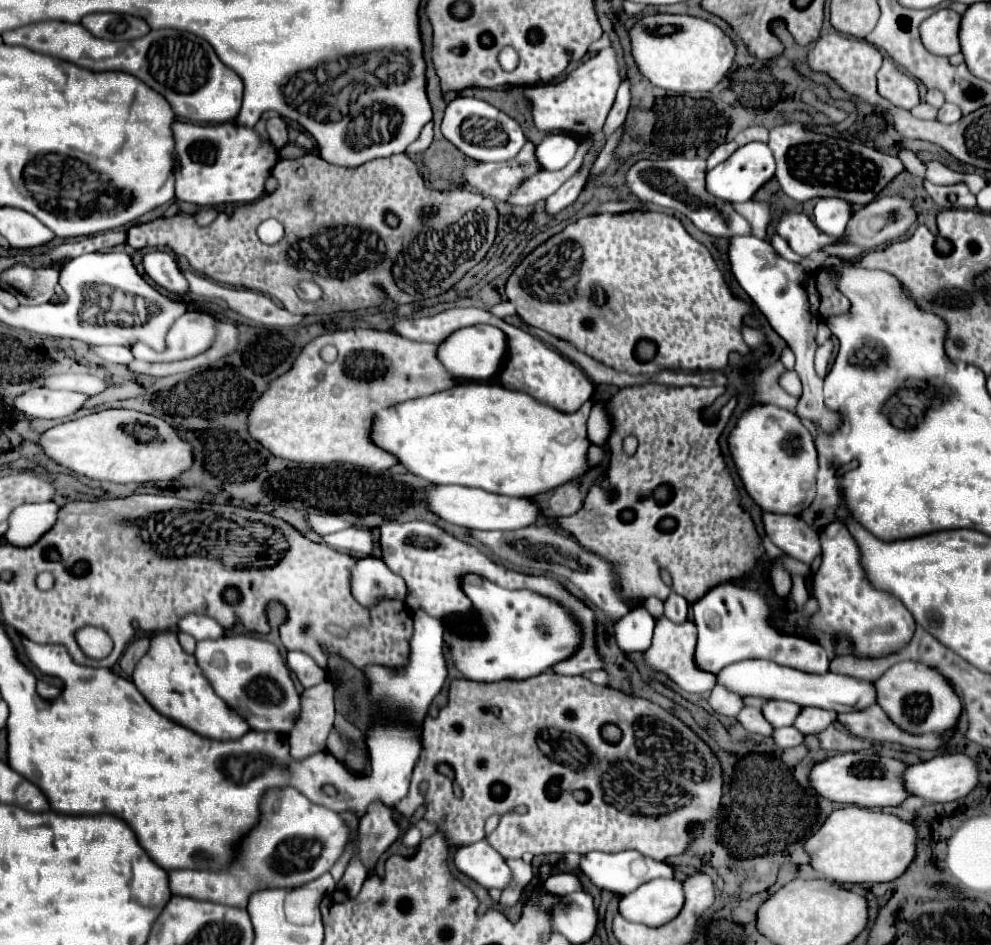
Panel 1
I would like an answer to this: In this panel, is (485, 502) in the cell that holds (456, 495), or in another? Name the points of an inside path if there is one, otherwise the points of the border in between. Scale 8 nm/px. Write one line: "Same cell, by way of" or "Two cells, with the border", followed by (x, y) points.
Same cell, by way of (471, 497)

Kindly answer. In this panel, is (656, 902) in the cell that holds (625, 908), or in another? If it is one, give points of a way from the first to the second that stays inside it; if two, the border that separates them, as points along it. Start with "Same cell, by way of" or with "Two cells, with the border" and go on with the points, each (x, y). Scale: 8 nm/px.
Same cell, by way of (643, 907)

